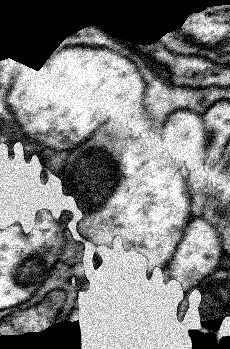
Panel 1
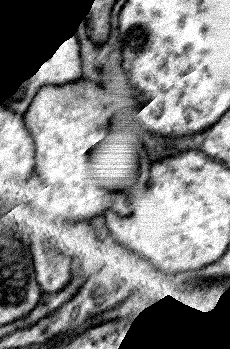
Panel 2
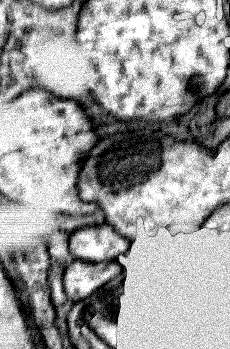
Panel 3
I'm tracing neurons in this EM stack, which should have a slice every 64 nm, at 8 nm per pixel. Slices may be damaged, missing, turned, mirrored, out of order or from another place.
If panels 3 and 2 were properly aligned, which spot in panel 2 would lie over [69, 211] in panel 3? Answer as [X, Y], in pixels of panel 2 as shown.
[120, 232]

